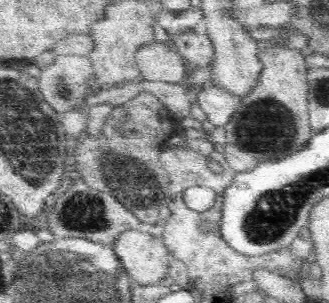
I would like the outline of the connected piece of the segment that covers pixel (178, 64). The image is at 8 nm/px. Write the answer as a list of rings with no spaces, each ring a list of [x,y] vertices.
[[[149,43],[136,50],[135,61],[145,81],[179,83],[192,68],[169,43]]]

